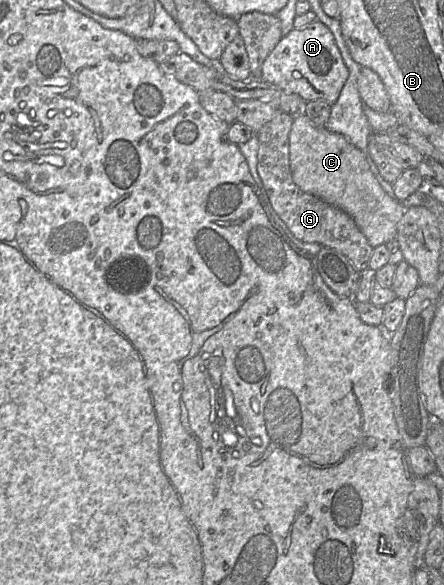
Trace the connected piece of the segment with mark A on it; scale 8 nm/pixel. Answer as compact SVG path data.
M315 20L302 28L293 28L287 35L282 36L263 62L260 80L285 92L297 94L306 102L321 99L332 105L338 99L348 75L348 68L331 30Z

